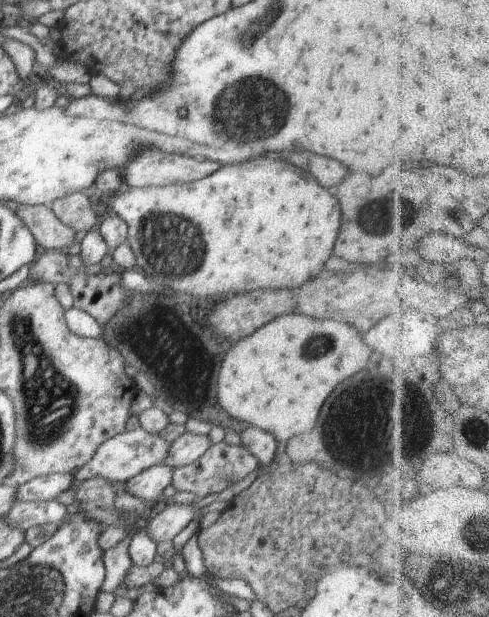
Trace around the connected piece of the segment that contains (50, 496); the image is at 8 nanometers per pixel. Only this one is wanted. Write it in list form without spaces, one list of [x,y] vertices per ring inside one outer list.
[[[54,473],[52,475],[37,477],[24,485],[18,486],[16,499],[20,501],[56,500],[56,497],[68,491],[76,479],[74,473]]]

